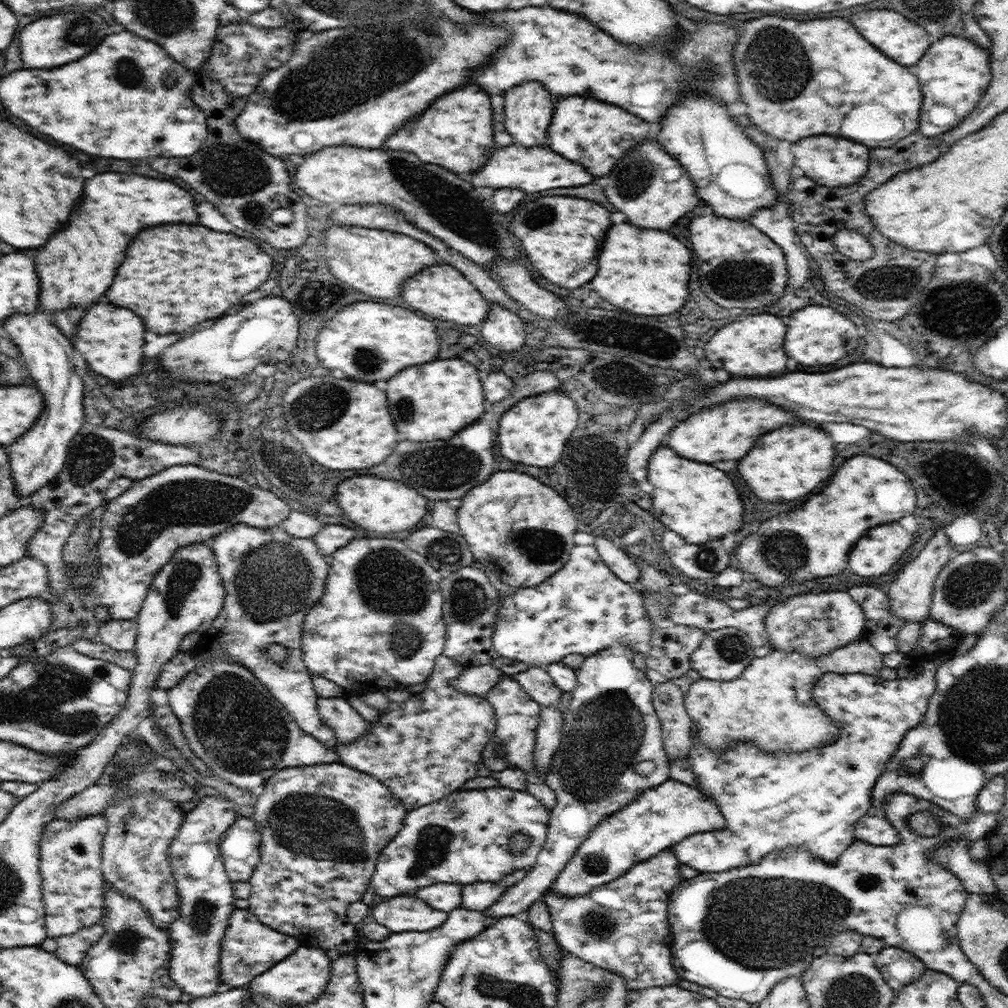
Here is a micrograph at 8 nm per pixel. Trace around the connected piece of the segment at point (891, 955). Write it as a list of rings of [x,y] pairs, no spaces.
[[[885,946],[874,959],[883,979],[896,994],[907,984],[917,981],[927,969],[917,956],[900,947]]]

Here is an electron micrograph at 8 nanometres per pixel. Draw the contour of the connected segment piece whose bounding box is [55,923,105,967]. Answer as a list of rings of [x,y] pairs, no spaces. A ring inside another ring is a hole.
[[[98,923],[88,928],[81,928],[76,934],[59,936],[56,939],[57,949],[55,953],[60,960],[78,967],[84,960],[88,949],[96,944],[99,938],[102,938],[104,931],[103,924]]]

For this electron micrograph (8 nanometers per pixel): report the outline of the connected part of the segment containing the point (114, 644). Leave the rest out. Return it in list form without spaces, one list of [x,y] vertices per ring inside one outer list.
[[[109,619],[100,623],[96,640],[107,644],[118,652],[132,652],[135,650],[137,639],[137,619],[114,620]]]

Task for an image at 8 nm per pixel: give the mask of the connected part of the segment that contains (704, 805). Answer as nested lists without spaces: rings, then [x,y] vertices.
[[[668,779],[656,787],[646,789],[632,804],[626,805],[598,823],[587,839],[578,847],[551,886],[552,892],[562,896],[580,896],[600,884],[620,878],[638,862],[671,848],[684,837],[695,832],[722,829],[725,818],[718,805],[696,786]]]

